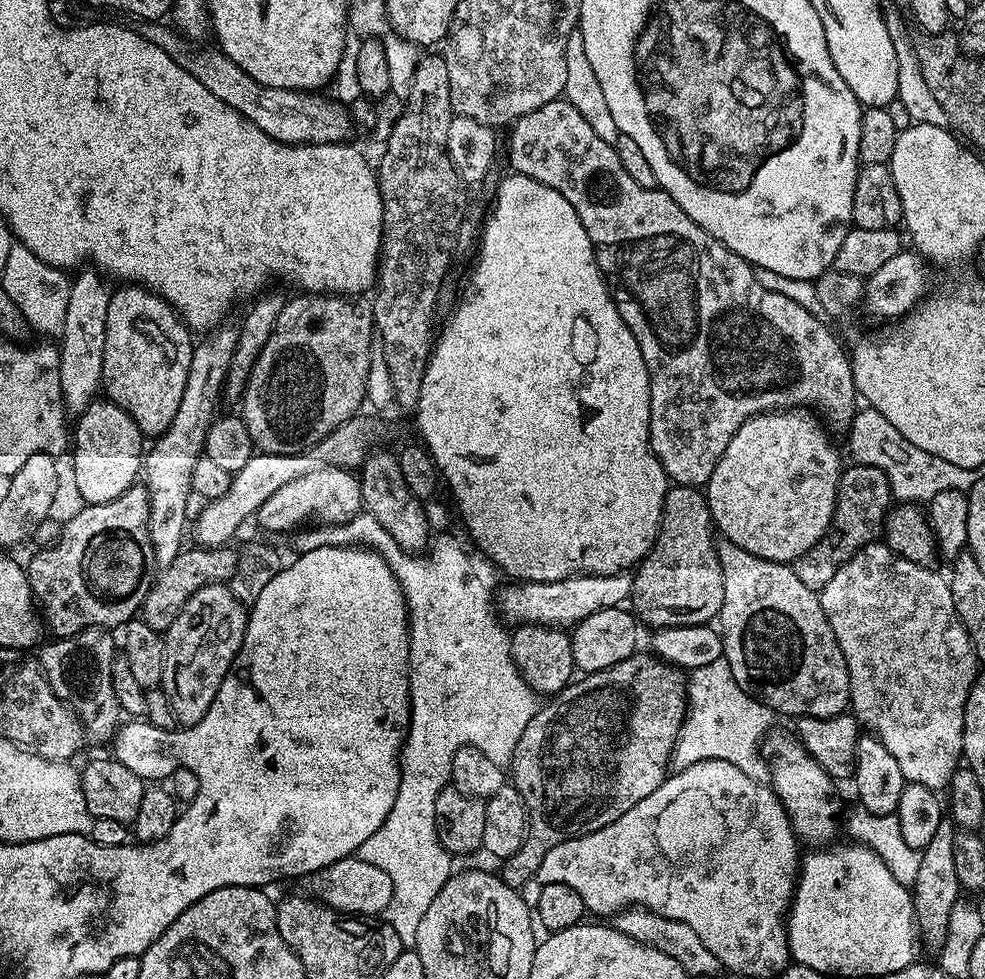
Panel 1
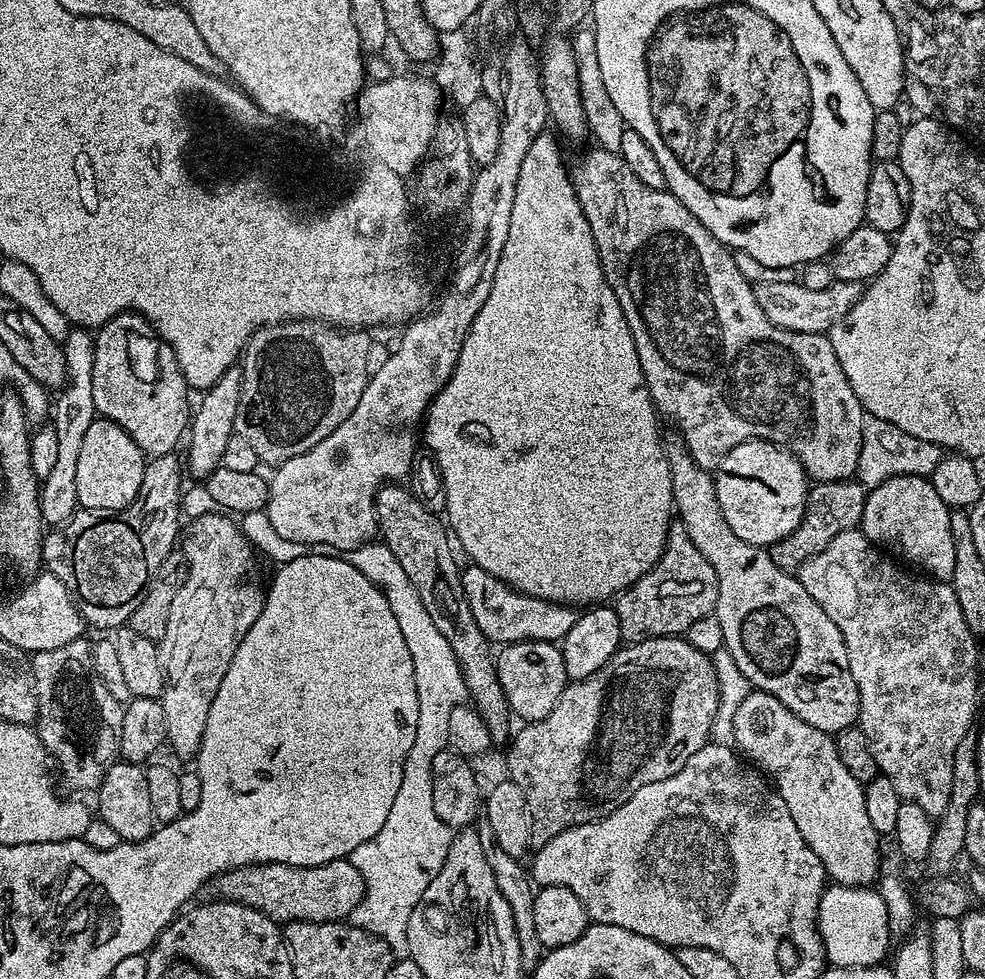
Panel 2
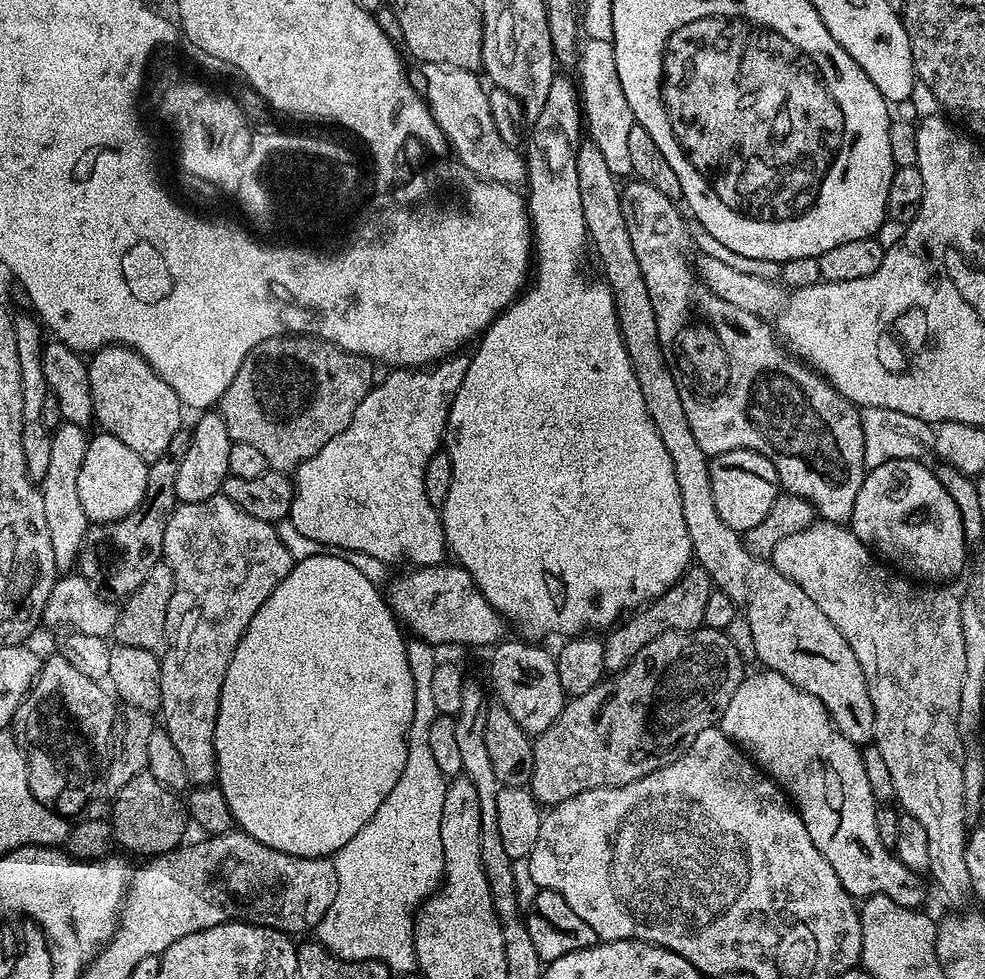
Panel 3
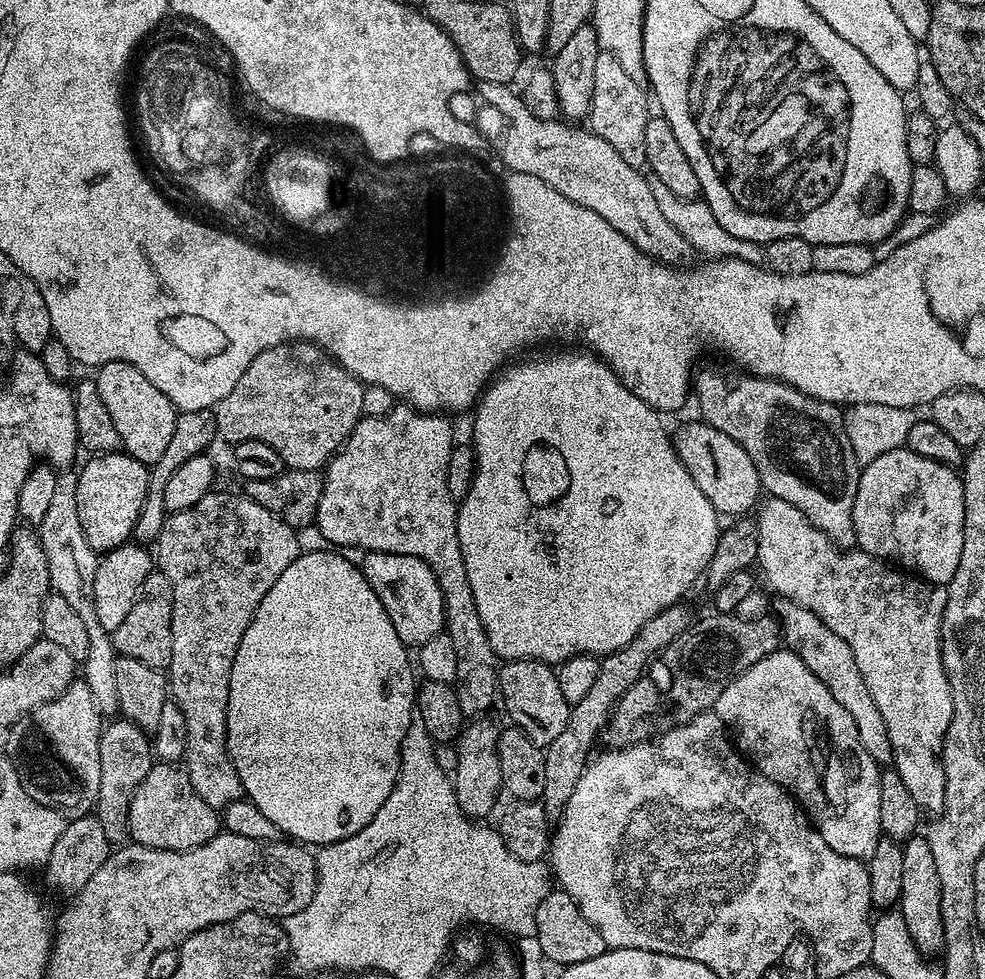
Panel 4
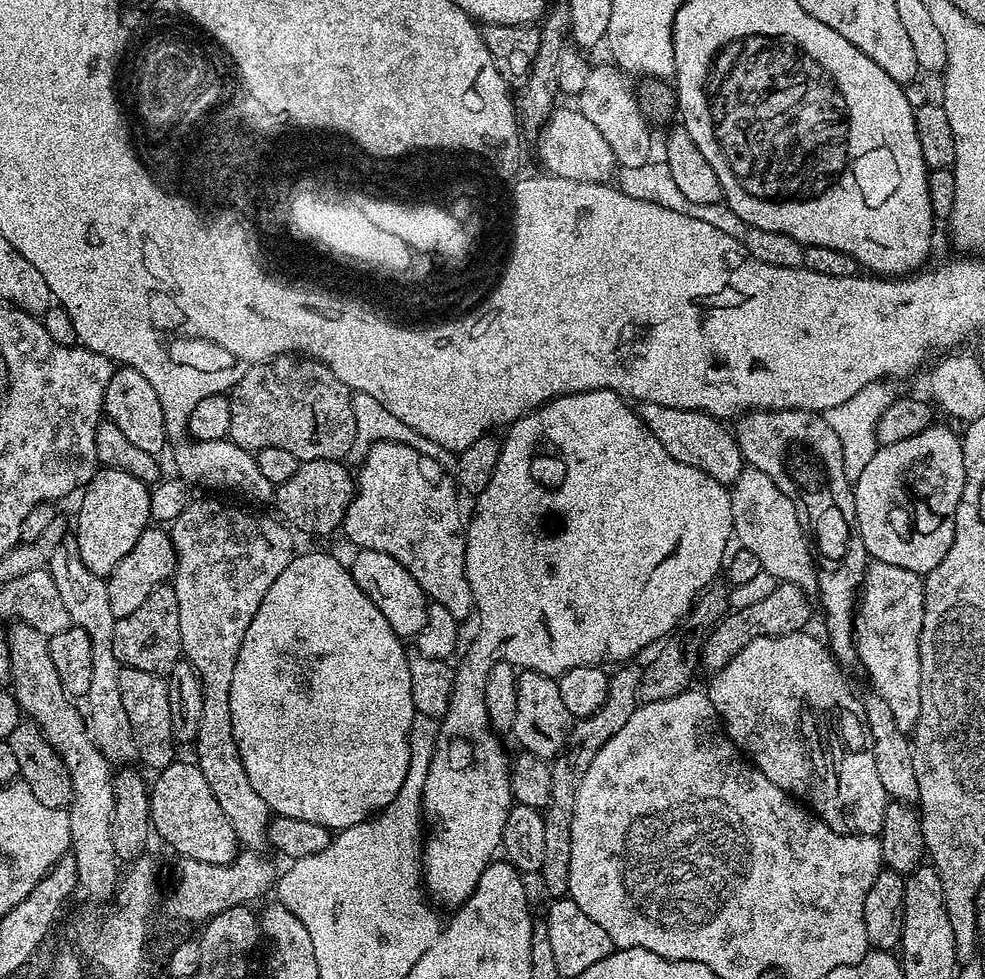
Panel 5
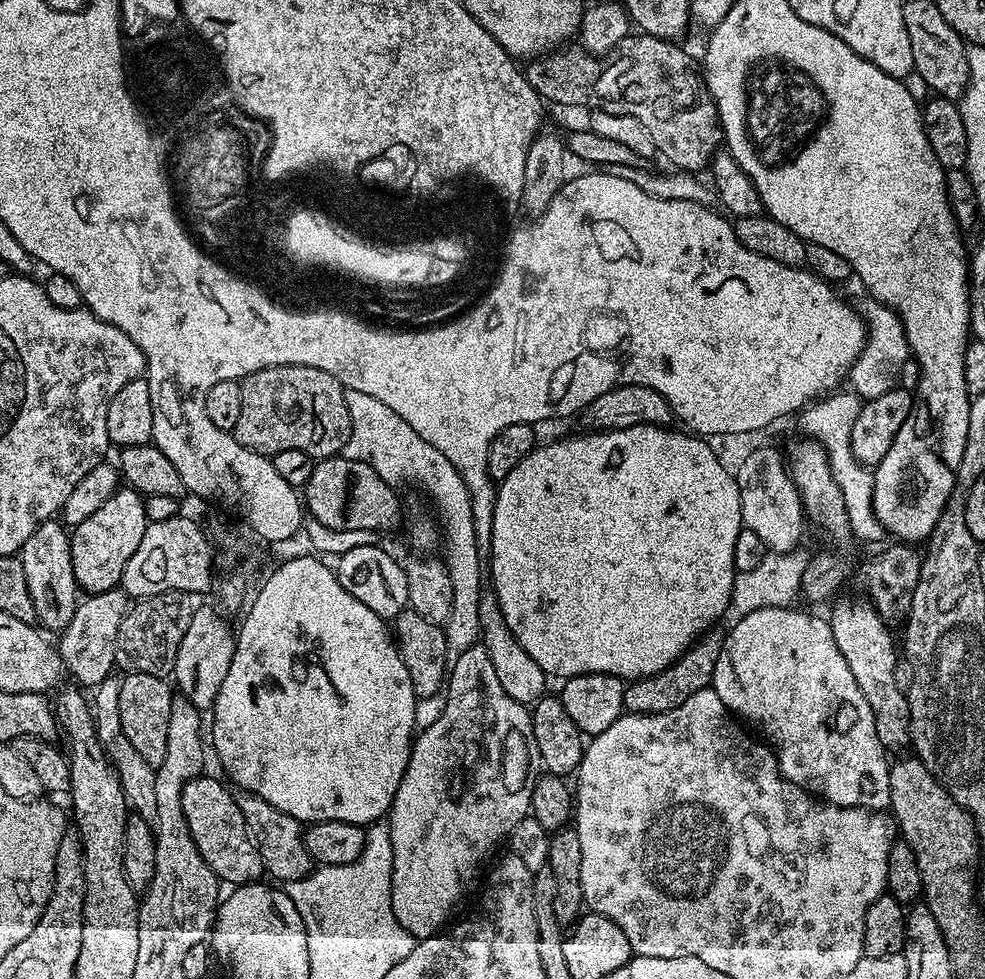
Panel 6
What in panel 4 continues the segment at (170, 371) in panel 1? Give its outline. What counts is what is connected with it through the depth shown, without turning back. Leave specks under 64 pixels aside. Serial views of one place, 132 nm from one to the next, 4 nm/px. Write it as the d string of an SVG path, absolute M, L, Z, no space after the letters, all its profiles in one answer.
M106 362L95 369L94 379L96 393L102 398L102 406L110 413L110 422L114 422L114 430L118 430L123 451L133 456L138 462L153 465L162 458L170 438L174 435L174 422L178 409L147 380L146 374L134 366L122 362Z

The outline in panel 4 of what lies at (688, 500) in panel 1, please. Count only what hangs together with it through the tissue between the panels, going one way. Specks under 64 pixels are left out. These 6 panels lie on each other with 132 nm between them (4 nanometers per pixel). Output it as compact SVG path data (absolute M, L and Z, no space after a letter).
M684 602L675 604L664 610L662 614L650 618L650 622L646 622L646 626L642 626L642 630L638 630L638 634L634 634L634 638L630 638L626 646L603 657L600 660L598 679L594 682L594 686L586 693L586 698L582 698L582 702L571 705L566 730L562 730L562 734L558 734L558 738L554 738L554 742L550 742L544 748L546 786L542 803L549 821L559 821L560 815L566 810L566 802L570 802L570 794L574 794L578 778L582 778L584 769L590 763L596 739L599 736L601 739L605 735L608 719L612 717L616 704L630 690L630 686L634 686L634 682L638 682L648 671L649 664L692 627L694 615L692 616L691 610L686 605Z

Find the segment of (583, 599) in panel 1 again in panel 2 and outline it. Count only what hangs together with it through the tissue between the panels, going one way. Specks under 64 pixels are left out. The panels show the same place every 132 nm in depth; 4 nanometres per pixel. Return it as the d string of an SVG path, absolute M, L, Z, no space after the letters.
M469 563L467 567L462 572L464 593L478 622L478 630L482 630L484 637L493 645L503 646L523 640L556 644L563 641L566 634L570 634L570 626L574 626L578 615L575 607L555 604L520 592L506 582L494 578L494 574L486 574L486 570L482 570L477 564Z

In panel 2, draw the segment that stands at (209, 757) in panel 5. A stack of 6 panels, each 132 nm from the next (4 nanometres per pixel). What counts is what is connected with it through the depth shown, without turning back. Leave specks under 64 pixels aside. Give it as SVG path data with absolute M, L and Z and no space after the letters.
M211 511L198 517L189 528L187 525L183 533L182 551L188 564L188 575L178 594L174 594L170 622L166 622L166 634L162 634L158 642L158 662L164 671L164 690L159 702L162 710L166 710L166 744L169 749L172 747L174 755L188 761L202 746L206 718L210 718L210 706L214 706L218 686L222 686L222 678L226 678L226 669L234 659L234 650L238 650L242 638L246 638L246 630L250 630L258 614L262 614L266 595L265 589L252 581L251 572L256 568L258 556L239 523L231 515Z

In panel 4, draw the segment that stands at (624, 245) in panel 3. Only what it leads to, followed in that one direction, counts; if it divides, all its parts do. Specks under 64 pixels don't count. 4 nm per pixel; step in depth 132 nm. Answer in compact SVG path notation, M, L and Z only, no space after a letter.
M777 599L774 612L778 617L787 651L802 658L802 662L806 662L806 666L810 666L810 670L818 674L830 694L834 694L838 706L843 706L846 714L854 718L854 726L858 726L858 738L866 754L873 756L881 766L891 765L892 747L888 727L878 706L874 706L874 698L870 698L870 690L866 690L866 678L862 678L862 670L858 670L858 662L854 662L854 650L850 650L850 646L846 646L846 642L842 642L842 638L838 638L838 634L834 634L834 630L830 630L830 626L826 626L822 618L818 618L818 614L810 614L810 610L798 606L793 600Z

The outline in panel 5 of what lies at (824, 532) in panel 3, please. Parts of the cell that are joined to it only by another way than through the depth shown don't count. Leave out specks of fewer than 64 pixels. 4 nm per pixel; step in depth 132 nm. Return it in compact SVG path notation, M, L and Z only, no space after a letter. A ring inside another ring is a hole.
M747 466L730 485L730 491L732 494L732 531L735 543L741 548L750 550L750 554L754 554L754 558L758 558L761 569L769 572L777 582L793 584L809 594L815 593L817 565L814 563L814 552L812 560L812 552L808 549L810 540L800 524L794 502L790 502L790 498L786 498L786 494L782 494L782 490L778 490L778 486L774 486L770 474ZM881 560L869 563L856 609L856 658L872 678L871 691L890 706L898 730L911 733L922 704L920 635L924 613L924 576Z

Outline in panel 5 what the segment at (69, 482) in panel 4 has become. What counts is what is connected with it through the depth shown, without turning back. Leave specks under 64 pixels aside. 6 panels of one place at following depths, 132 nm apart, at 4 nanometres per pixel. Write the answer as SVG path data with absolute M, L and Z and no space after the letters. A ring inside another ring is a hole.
M66 538L48 560L48 571L54 578L58 594L69 611L72 623L77 628L86 630L91 642L90 687L84 697L86 718L93 739L109 763L122 766L131 763L136 757L133 730L130 718L123 709L122 694L119 689L118 674L121 665L114 658L113 634L116 618L110 608L107 581L86 568L73 539ZM132 759L132 760L131 760Z

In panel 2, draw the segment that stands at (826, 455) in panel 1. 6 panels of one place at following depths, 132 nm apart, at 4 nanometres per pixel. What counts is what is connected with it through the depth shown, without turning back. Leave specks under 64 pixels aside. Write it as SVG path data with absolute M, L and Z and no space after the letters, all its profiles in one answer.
M749 438L734 446L734 450L720 460L714 479L726 526L730 526L742 542L771 546L797 528L808 507L808 473L787 447L770 440Z

